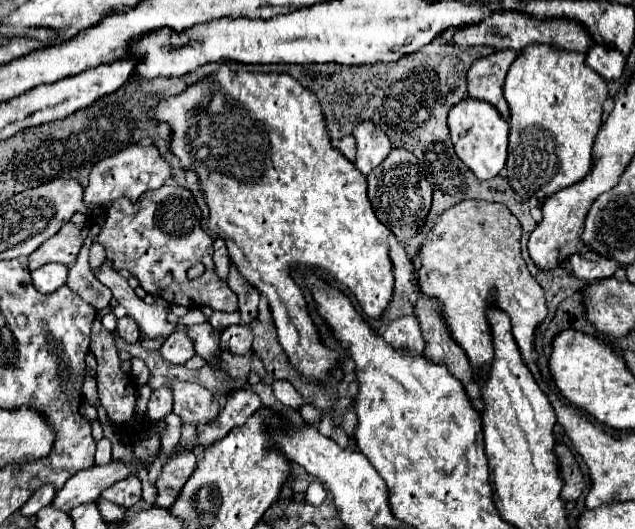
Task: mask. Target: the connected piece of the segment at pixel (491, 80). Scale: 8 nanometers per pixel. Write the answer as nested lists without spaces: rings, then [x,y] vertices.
[[[499,50],[475,60],[467,72],[469,96],[491,102],[503,118],[509,118],[509,104],[503,98],[503,80],[515,56],[515,50]]]

